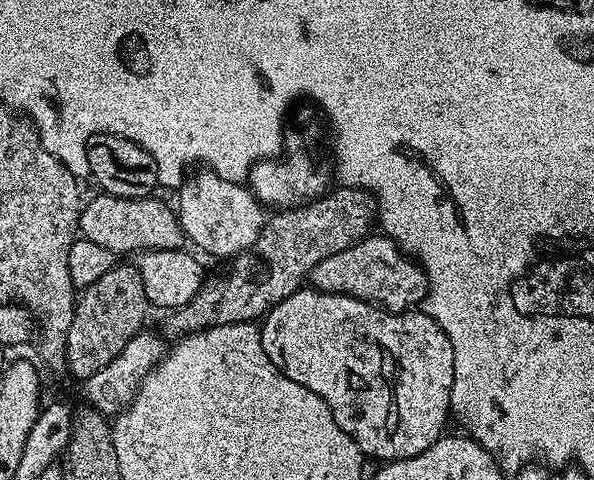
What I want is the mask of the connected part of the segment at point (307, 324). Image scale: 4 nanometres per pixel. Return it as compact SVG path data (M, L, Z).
M303 286L266 313L261 321L260 331L264 354L268 354L268 358L280 369L283 376L308 390L312 390L317 396L324 398L324 402L328 402L328 410L332 410L332 418L336 418L336 426L340 426L340 430L344 430L344 434L348 434L348 438L352 438L352 442L356 442L356 446L362 451L363 457L375 456L378 462L412 458L416 454L428 450L428 446L435 444L439 436L443 435L445 428L442 427L446 424L446 416L448 420L451 415L450 395L454 381L452 342L448 342L444 330L440 330L440 326L431 316L427 316L425 311L387 312L386 309L380 308L376 304L369 304L351 296L341 296L335 292L320 292L313 287Z

